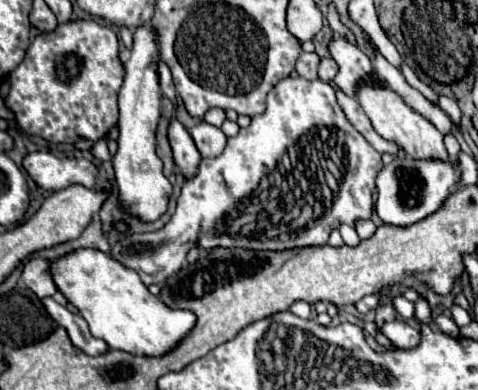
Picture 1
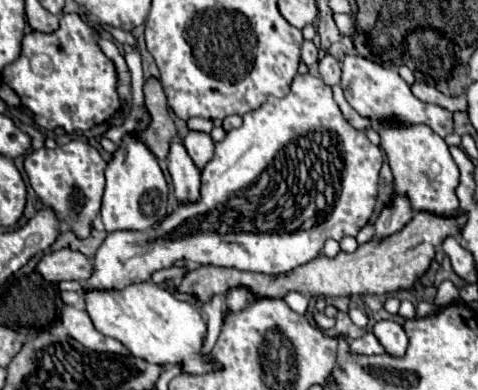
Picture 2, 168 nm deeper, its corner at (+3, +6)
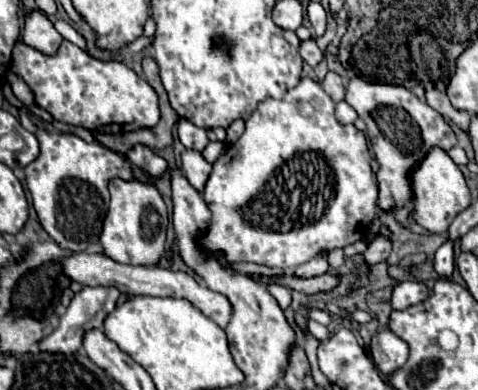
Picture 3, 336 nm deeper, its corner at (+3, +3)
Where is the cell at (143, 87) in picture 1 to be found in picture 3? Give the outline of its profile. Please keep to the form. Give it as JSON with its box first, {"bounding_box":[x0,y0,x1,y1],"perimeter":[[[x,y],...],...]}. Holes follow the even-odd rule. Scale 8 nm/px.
{"bounding_box":[101,179,167,265],"perimeter":[[[111,179],[109,181],[111,203],[103,219],[101,245],[103,253],[119,263],[131,265],[157,265],[165,253],[165,229],[167,229],[167,205],[151,181],[139,179]]]}

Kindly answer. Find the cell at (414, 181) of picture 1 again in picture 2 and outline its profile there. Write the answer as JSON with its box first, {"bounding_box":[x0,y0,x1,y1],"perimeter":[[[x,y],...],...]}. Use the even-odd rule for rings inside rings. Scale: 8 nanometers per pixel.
{"bounding_box":[375,194,413,240],"perimeter":[[[399,194],[391,198],[391,206],[385,206],[375,220],[375,238],[383,240],[395,232],[399,232],[413,218],[413,210],[407,198]]]}

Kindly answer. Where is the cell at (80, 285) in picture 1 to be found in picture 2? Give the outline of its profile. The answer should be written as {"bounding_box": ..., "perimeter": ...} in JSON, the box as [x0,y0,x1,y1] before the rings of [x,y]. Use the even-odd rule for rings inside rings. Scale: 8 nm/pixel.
{"bounding_box":[85,282,221,374],"perimeter":[[[153,282],[131,284],[123,290],[85,292],[85,306],[95,328],[101,334],[119,340],[135,358],[143,358],[161,368],[179,364],[185,374],[209,374],[221,370],[217,360],[201,352],[207,336],[207,322],[199,308],[177,300]]]}

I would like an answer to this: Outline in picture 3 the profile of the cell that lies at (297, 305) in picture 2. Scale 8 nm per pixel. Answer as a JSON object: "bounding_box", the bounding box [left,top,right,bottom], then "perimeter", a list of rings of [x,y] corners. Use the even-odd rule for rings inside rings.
{"bounding_box":[267,285,291,309],"perimeter":[[[273,285],[273,287],[267,287],[267,289],[269,289],[269,293],[277,299],[277,303],[279,303],[279,307],[281,307],[281,309],[287,309],[287,307],[291,305],[291,293],[289,293],[289,289],[287,289],[287,287]]]}

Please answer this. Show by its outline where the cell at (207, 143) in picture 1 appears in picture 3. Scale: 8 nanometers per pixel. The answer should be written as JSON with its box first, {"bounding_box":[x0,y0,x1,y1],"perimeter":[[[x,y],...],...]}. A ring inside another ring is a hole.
{"bounding_box":[181,149,213,191],"perimeter":[[[185,149],[183,155],[181,155],[181,159],[183,159],[181,169],[183,169],[183,173],[187,175],[189,183],[191,183],[197,191],[203,191],[205,181],[207,181],[207,177],[209,177],[213,165],[211,165],[199,151],[193,151],[193,149]]]}

